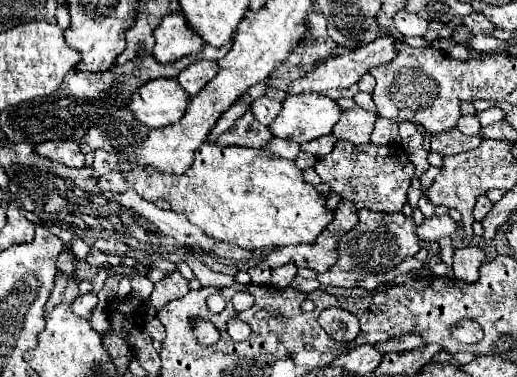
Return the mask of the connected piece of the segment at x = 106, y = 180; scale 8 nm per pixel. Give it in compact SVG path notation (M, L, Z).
M205 142L197 150L185 174L161 174L159 170L135 168L131 172L111 172L99 178L99 186L111 192L133 188L141 198L167 200L171 210L181 212L215 240L231 242L239 248L283 248L291 244L313 244L333 220L325 196L303 180L303 172L293 160L273 156L253 148L219 148Z

